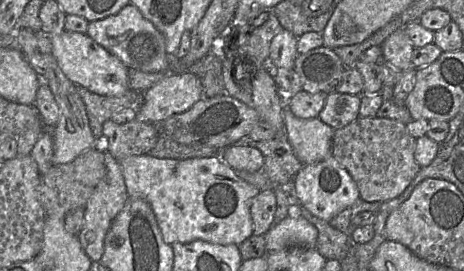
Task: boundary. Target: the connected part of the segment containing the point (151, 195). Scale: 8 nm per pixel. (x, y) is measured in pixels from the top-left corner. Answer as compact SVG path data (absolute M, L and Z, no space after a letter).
M146 154L126 156L117 161L122 169L128 196L143 199L150 205L166 244L202 240L211 244L239 245L252 236L250 206L260 190L241 179L219 155L178 160Z

